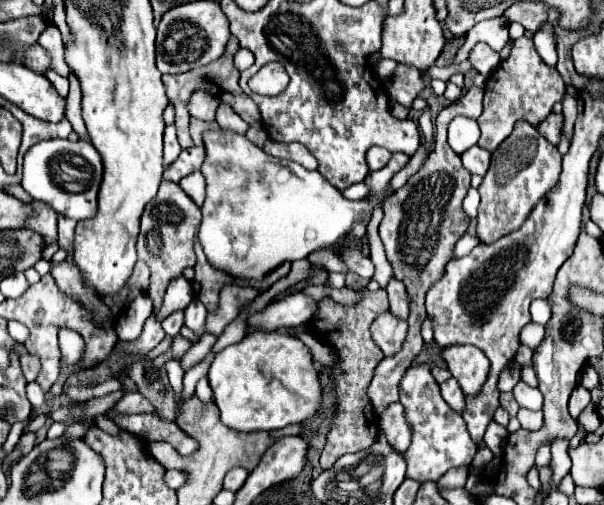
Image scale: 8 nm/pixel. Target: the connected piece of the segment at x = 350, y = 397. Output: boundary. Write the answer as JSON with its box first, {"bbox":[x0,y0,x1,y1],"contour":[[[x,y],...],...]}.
{"bbox":[311,288,389,470],"contour":[[[379,288],[377,292],[367,292],[367,290],[361,290],[361,292],[363,292],[363,300],[357,306],[341,306],[337,302],[333,302],[331,298],[323,298],[319,302],[317,314],[311,320],[313,334],[339,352],[339,364],[329,368],[331,380],[337,386],[339,408],[333,418],[333,426],[329,430],[325,450],[321,454],[323,470],[331,468],[335,464],[335,460],[341,458],[343,454],[369,448],[375,442],[375,430],[379,426],[379,424],[375,424],[379,418],[375,416],[375,412],[367,400],[367,388],[373,380],[373,372],[375,372],[377,364],[383,360],[383,352],[373,342],[369,328],[379,314],[389,310],[389,302],[387,302],[387,292],[383,288]]]}

